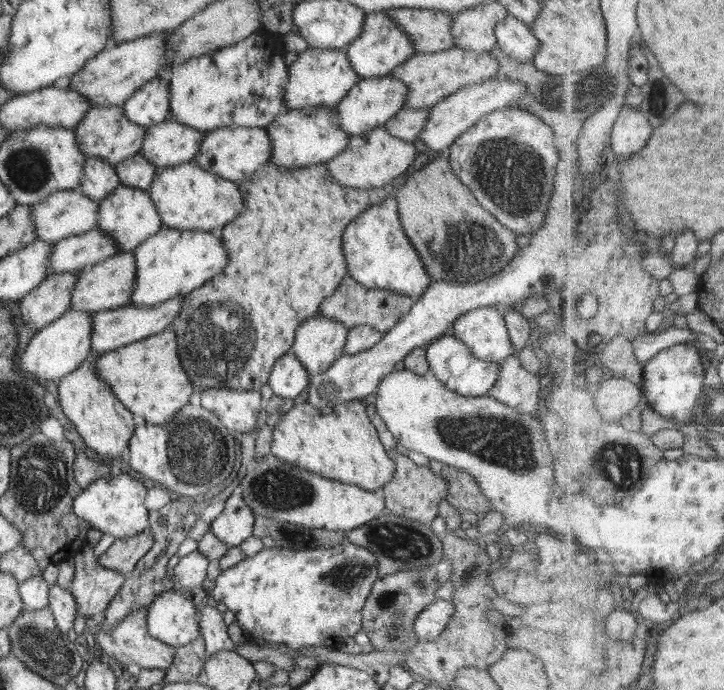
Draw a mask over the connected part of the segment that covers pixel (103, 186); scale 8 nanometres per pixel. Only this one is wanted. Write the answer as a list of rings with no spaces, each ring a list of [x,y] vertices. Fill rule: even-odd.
[[[88,158],[84,165],[84,176],[78,189],[82,190],[82,194],[94,202],[106,198],[120,184],[120,178],[118,178],[114,167],[116,165],[112,166],[106,160]]]

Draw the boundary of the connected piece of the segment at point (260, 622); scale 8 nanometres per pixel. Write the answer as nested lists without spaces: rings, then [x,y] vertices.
[[[347,540],[334,547],[298,551],[278,546],[264,547],[254,556],[222,571],[214,582],[216,586],[212,588],[211,596],[234,612],[238,626],[250,636],[274,644],[286,644],[292,650],[302,650],[307,646],[336,647],[361,629],[362,608],[379,578],[376,556]]]

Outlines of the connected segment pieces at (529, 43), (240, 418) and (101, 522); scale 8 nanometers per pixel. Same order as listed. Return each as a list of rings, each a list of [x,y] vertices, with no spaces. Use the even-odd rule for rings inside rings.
[[[510,14],[496,25],[495,34],[498,46],[509,60],[515,59],[525,64],[532,60],[540,49],[540,42],[532,34],[531,26]]]
[[[207,388],[201,391],[201,405],[215,414],[233,434],[254,430],[262,398],[259,390]]]
[[[125,470],[119,475],[106,474],[74,498],[74,512],[93,528],[104,532],[106,540],[136,536],[149,526],[149,511],[144,505],[148,485],[141,477]]]

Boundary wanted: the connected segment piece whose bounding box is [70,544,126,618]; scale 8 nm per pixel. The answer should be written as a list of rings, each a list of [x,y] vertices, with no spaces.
[[[88,544],[76,554],[74,562],[75,576],[70,591],[75,598],[77,612],[85,618],[93,617],[106,610],[123,586],[126,576],[104,568]]]

